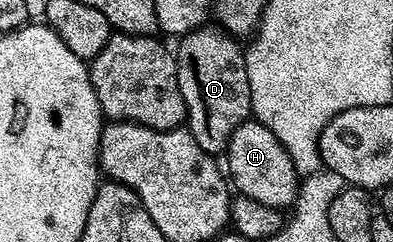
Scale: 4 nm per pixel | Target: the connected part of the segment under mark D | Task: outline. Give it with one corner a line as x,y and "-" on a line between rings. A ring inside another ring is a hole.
202,25
184,35
175,47
179,91
186,104
185,122
189,135
214,156
224,155
239,124
250,121
251,84
247,80
247,64
242,43
216,25

